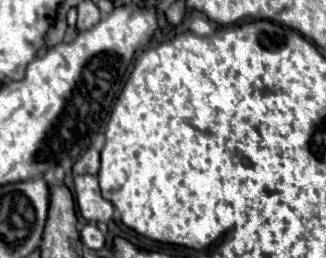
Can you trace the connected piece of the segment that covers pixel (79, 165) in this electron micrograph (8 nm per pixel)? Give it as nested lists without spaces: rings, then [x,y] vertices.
[[[88,148],[86,154],[72,166],[74,174],[98,174],[100,170],[100,152],[96,148]]]

